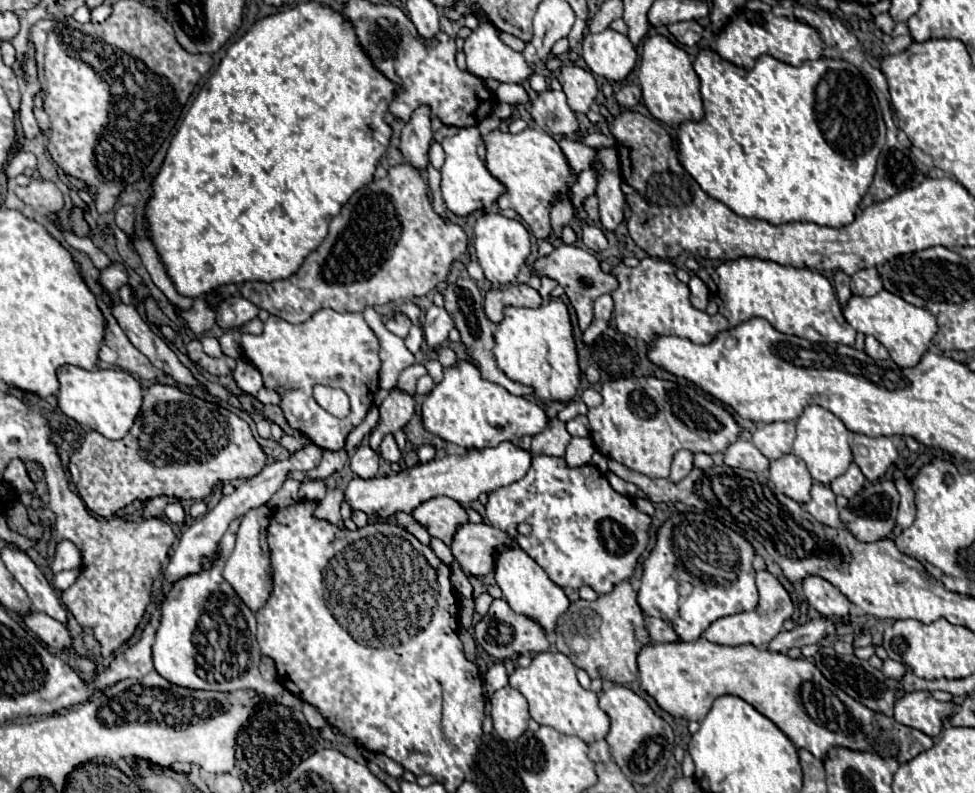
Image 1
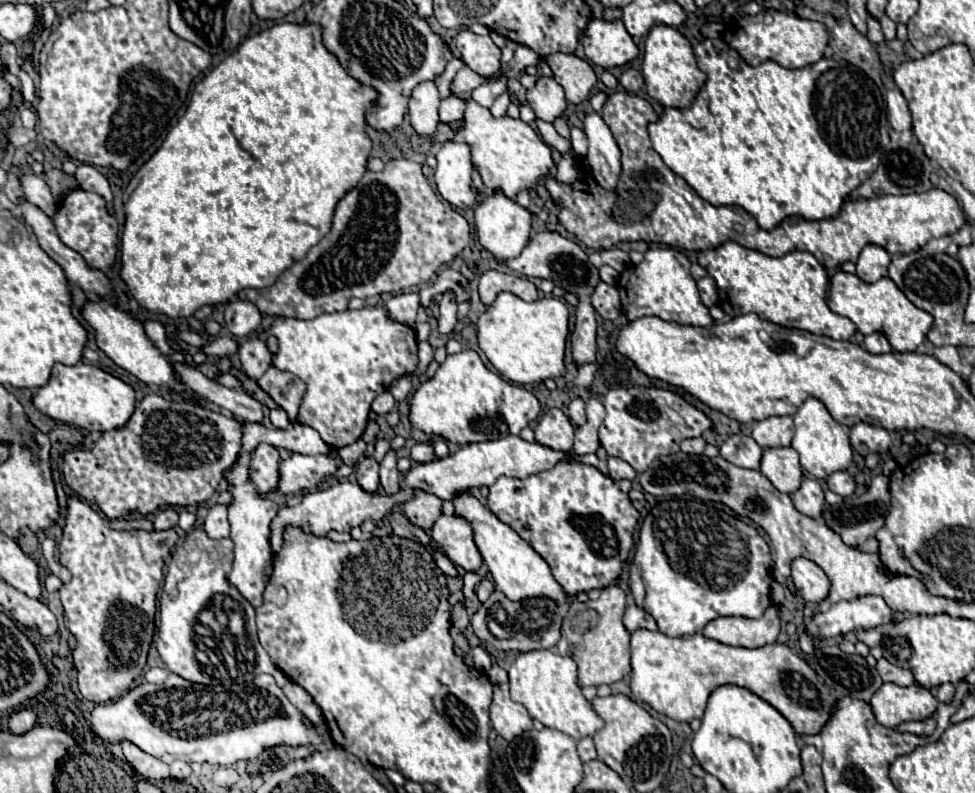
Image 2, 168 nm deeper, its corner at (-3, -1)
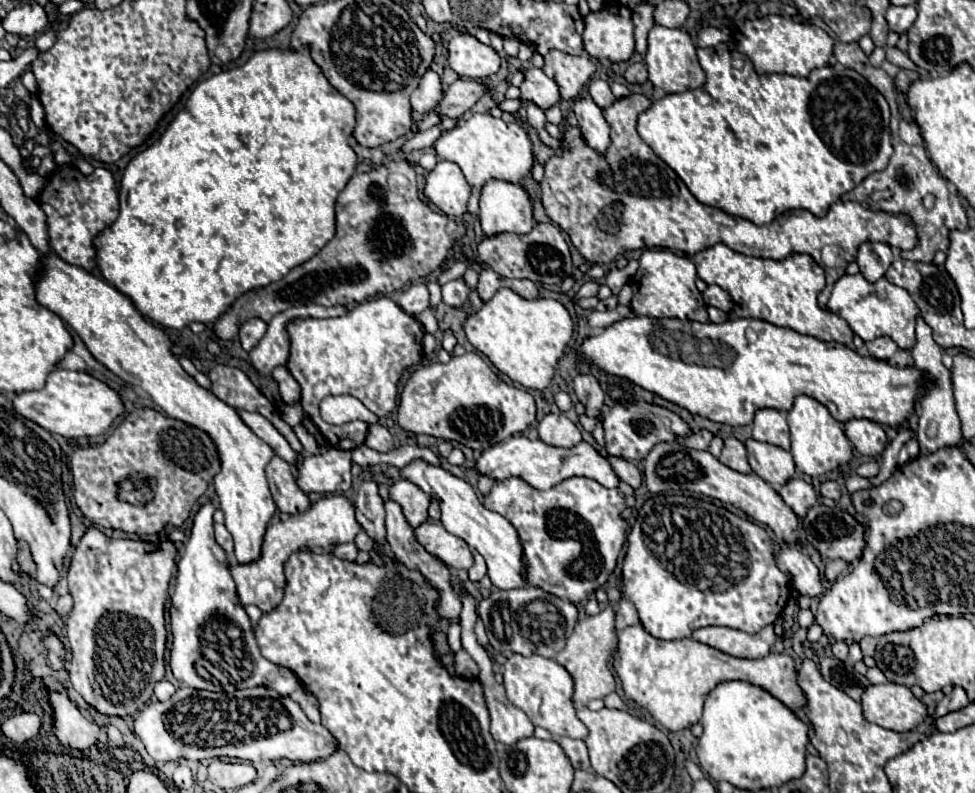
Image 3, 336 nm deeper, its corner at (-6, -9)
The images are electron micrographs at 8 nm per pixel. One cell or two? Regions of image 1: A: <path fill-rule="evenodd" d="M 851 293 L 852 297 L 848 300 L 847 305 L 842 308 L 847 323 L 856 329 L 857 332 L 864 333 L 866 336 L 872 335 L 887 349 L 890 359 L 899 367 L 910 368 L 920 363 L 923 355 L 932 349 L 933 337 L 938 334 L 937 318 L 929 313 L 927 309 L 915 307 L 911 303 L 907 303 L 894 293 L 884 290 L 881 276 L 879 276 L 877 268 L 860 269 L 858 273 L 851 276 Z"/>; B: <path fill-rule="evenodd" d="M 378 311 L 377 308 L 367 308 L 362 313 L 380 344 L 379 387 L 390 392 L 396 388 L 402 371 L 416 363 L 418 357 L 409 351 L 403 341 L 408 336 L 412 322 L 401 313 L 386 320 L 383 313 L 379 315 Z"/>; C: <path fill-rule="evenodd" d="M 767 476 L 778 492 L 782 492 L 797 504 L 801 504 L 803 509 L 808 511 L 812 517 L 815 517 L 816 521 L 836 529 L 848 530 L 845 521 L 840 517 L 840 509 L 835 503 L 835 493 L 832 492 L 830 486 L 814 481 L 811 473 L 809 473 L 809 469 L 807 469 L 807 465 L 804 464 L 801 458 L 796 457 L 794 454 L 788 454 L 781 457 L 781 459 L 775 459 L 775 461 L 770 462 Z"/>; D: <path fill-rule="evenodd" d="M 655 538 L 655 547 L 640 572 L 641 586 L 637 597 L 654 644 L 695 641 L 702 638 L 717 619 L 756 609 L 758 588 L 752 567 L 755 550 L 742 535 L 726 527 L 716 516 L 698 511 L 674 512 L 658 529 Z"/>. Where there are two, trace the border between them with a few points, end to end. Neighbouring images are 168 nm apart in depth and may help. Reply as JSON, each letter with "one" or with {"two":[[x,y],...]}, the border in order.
{"A":{"two":[[883,290],[871,296],[852,295]]},"B":{"two":[[385,319],[383,324],[391,332],[403,339]]},"C":{"two":[[814,481],[810,488],[810,498],[801,505]]},"D":{"two":[[646,616],[662,618],[681,639]]}}

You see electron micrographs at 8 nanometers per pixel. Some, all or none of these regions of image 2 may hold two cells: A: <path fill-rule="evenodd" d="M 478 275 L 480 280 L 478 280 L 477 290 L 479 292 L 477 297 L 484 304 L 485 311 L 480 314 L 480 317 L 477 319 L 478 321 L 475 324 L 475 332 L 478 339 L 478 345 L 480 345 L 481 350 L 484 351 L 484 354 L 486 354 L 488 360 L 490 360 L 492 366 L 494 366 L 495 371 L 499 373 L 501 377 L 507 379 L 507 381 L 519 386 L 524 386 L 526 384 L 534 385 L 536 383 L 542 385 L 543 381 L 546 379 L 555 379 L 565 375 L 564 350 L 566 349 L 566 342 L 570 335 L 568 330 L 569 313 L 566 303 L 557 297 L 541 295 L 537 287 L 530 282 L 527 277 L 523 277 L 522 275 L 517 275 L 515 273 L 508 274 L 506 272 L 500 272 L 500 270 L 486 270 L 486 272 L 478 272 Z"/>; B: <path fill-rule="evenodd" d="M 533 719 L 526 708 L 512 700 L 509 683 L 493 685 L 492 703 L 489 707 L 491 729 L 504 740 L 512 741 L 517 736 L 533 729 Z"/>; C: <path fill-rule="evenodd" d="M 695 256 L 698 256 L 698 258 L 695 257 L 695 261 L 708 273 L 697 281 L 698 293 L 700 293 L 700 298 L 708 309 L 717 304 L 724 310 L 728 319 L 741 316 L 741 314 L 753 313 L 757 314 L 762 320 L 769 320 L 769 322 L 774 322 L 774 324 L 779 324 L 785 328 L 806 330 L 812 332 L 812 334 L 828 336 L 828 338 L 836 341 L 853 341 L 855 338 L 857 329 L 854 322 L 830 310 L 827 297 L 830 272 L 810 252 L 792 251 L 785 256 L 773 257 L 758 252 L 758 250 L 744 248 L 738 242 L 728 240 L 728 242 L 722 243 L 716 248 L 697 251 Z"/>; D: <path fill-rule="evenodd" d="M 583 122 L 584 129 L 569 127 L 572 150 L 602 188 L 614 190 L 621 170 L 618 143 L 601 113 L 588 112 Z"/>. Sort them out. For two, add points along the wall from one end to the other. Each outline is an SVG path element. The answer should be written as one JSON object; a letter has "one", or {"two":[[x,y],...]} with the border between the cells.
{"A":{"two":[[541,295],[532,301],[526,301],[509,290],[502,290],[485,307]]},"B":"one","C":{"two":[[707,275],[715,282],[718,295],[717,303]]},"D":{"two":[[583,129],[587,141],[587,152],[581,159]]}}

